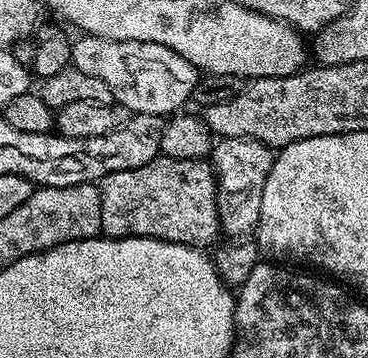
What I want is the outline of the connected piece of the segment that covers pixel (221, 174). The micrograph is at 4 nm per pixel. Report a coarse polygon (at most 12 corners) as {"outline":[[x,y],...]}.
{"outline":[[249,137],[212,146],[221,233],[256,230],[270,146]]}

